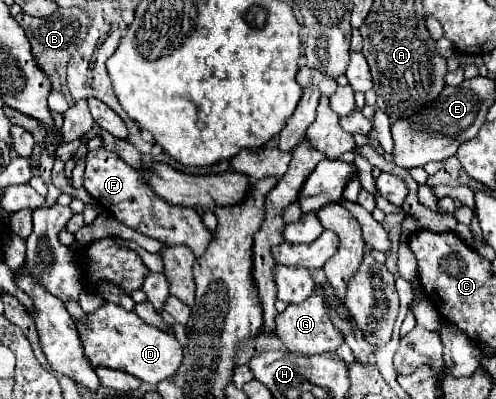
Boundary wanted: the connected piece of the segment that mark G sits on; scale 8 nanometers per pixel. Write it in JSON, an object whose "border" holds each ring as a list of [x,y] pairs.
{"border":[[[314,292],[300,304],[288,304],[288,308],[276,316],[276,334],[292,354],[302,354],[302,356],[334,352],[342,344],[342,336],[338,334],[338,330],[334,330],[334,324],[326,314],[322,296]]]}

